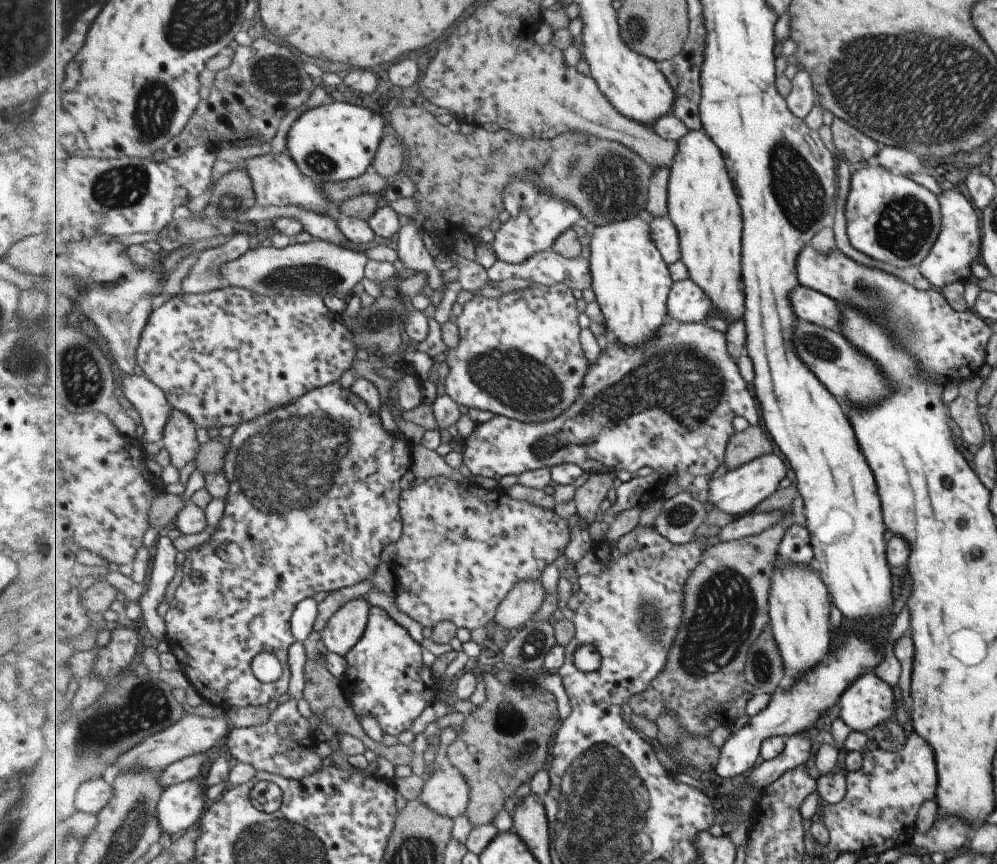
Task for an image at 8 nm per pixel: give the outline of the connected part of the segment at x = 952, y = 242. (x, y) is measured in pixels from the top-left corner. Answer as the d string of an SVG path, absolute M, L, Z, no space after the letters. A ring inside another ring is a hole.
M957 188L942 190L939 203L940 229L927 256L916 266L929 285L941 290L956 281L971 280L970 262L979 260L980 219L978 211L961 195Z

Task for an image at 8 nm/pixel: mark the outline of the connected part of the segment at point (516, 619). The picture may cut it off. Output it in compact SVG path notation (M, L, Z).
M539 579L521 581L500 605L494 622L505 630L521 630L536 617L545 600L547 595Z

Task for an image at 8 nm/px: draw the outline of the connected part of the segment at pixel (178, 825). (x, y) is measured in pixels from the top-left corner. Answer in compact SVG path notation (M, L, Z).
M196 779L167 787L157 810L161 829L170 835L196 826L205 810L206 789Z

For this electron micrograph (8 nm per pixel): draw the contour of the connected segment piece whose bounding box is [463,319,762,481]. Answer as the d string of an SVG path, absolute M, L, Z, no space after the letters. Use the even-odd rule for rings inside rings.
M668 320L667 323L656 333L654 337L648 339L638 347L629 347L615 339L611 332L607 332L608 342L606 350L599 356L599 359L590 364L587 375L584 379L583 389L580 393L580 398L558 418L539 422L539 423L523 423L516 419L509 419L502 415L495 415L486 423L479 423L475 433L463 442L464 450L464 464L470 470L473 476L481 476L487 479L494 479L500 481L505 476L515 475L519 476L522 473L533 471L534 469L553 468L561 464L573 464L579 466L583 471L585 470L611 470L613 472L624 470L628 473L639 472L641 468L650 467L654 471L665 475L677 475L681 473L688 473L692 476L702 476L706 480L711 478L720 470L726 460L726 450L729 442L736 434L733 420L737 417L746 419L750 427L760 426L761 414L759 412L759 404L757 398L751 394L747 380L741 376L737 361L730 356L730 348L726 332L719 332L709 324L703 322L683 323L675 320Z

